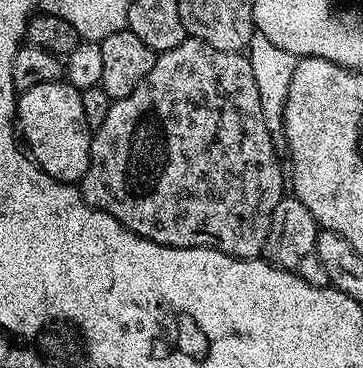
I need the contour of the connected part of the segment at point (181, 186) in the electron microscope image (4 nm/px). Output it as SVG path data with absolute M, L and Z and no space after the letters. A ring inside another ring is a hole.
M187 36L179 46L163 50L155 57L152 72L140 80L136 92L123 98L115 98L108 108L104 124L93 131L90 139L90 163L88 172L80 183L82 199L98 210L108 212L124 228L141 238L152 240L161 246L172 248L212 248L233 258L257 258L265 251L268 228L272 228L272 212L284 196L284 162L268 136L268 124L264 124L264 111L260 108L260 92L256 92L256 79L252 77L252 64L245 53L232 50L217 50L212 44L204 44L198 38Z

